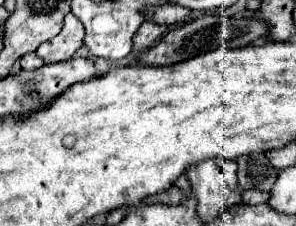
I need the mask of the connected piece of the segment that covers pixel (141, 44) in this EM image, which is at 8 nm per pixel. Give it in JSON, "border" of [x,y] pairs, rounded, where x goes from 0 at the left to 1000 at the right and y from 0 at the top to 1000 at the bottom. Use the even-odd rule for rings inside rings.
{"border":[[[480,102],[473,111],[473,137],[459,137],[459,155],[446,164],[446,226],[480,226],[480,217],[500,217],[514,208],[541,155],[554,155],[568,128],[561,111],[527,111],[527,102]]]}

